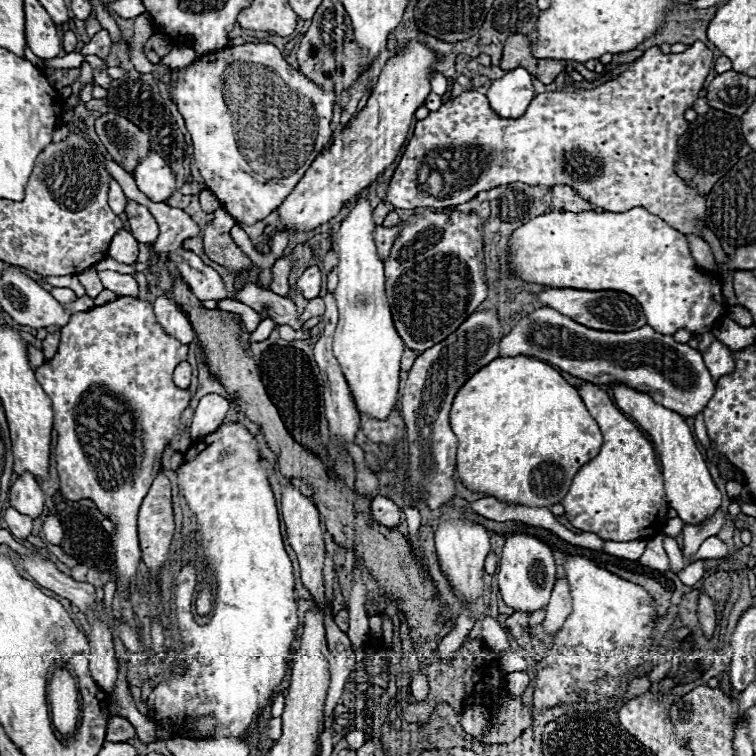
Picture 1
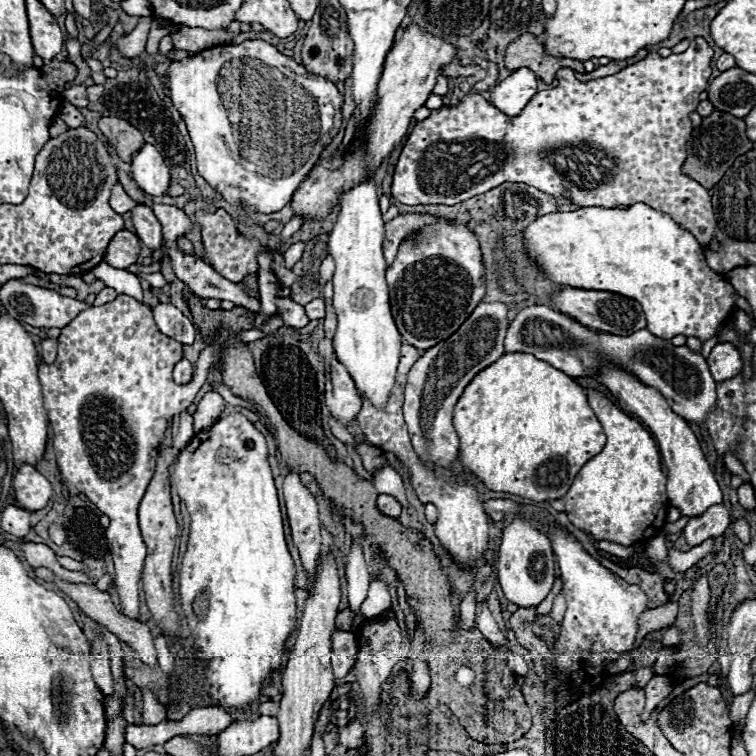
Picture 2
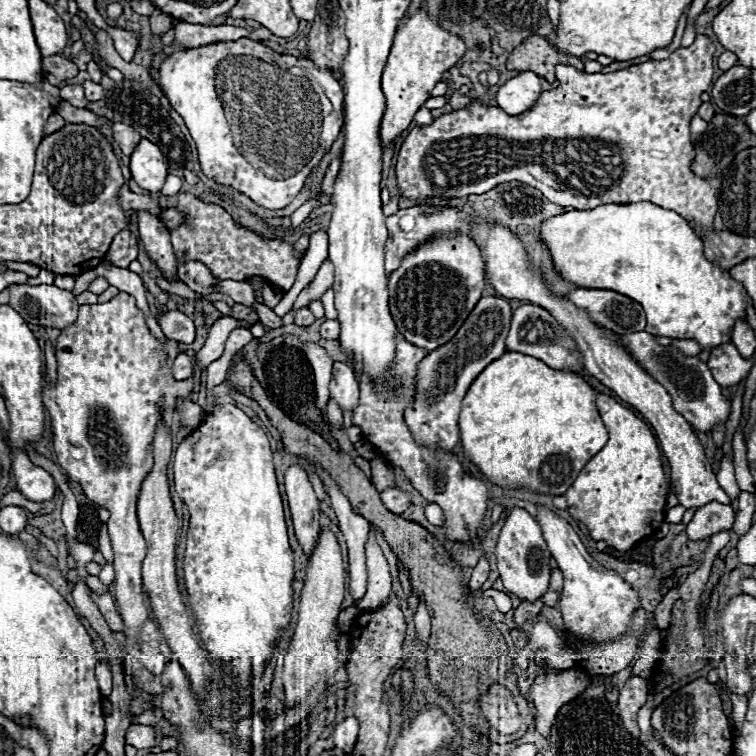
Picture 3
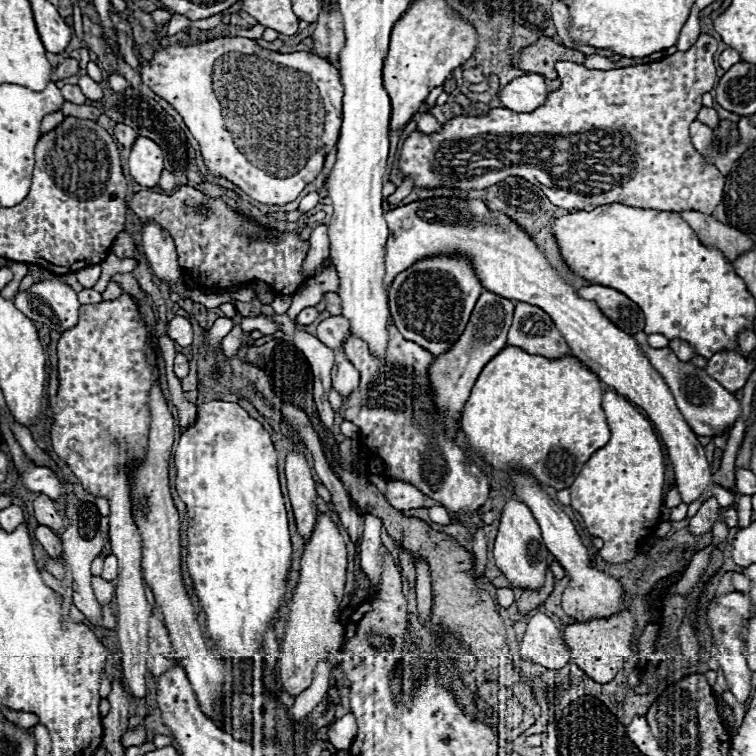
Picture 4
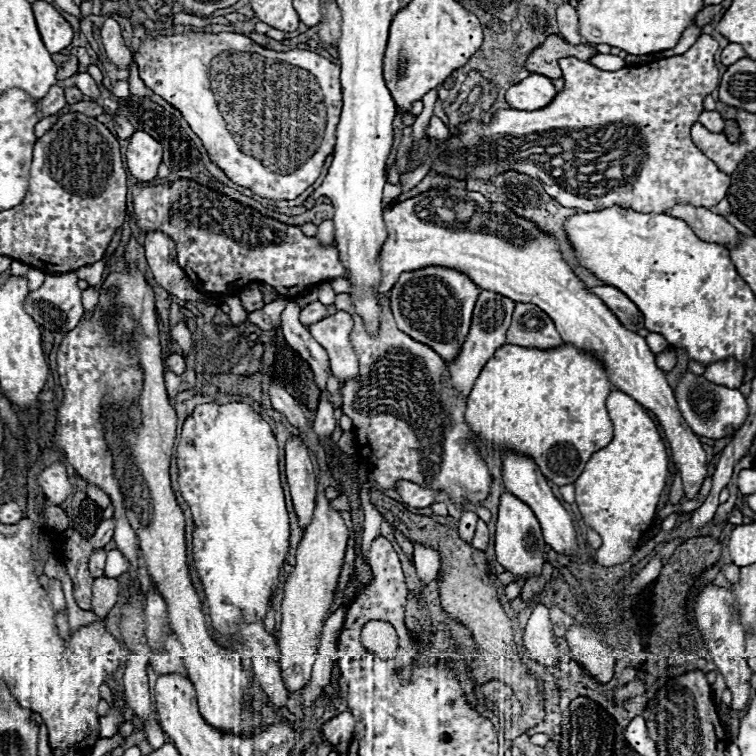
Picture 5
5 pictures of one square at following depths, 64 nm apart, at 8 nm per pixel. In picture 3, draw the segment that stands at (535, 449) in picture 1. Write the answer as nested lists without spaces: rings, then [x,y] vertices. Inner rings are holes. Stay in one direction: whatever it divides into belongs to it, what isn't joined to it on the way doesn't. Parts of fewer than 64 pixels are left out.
[[[504,352],[504,356],[478,374],[462,400],[458,428],[464,456],[500,488],[562,496],[584,464],[608,442],[608,432],[596,410],[594,396],[596,390],[580,374],[552,370],[542,360],[522,352]]]

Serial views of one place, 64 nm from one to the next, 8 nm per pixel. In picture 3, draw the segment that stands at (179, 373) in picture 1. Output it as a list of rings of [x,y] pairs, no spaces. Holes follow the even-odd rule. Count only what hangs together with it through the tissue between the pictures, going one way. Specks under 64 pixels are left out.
[[[180,354],[178,360],[174,362],[174,378],[176,380],[188,380],[192,376],[192,370],[194,370],[194,364],[192,360],[186,356],[186,354]]]

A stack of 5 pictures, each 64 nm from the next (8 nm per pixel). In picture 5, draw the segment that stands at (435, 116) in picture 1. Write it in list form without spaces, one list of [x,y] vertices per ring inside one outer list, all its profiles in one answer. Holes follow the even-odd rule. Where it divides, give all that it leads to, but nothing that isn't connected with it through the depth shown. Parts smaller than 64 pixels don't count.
[[[702,34],[684,54],[638,68],[626,66],[616,72],[598,70],[576,58],[562,58],[558,64],[564,88],[548,106],[534,112],[512,108],[498,110],[490,124],[478,120],[460,122],[456,126],[458,130],[442,144],[438,144],[438,140],[422,138],[418,142],[414,164],[420,166],[424,156],[430,154],[430,172],[464,182],[468,178],[492,180],[502,172],[516,170],[530,178],[538,178],[546,194],[558,204],[584,212],[610,206],[632,208],[636,212],[666,212],[676,204],[712,208],[726,196],[730,176],[718,170],[718,166],[692,144],[690,126],[704,110],[704,96],[720,82],[714,62],[716,52],[718,42],[712,36]],[[554,144],[560,144],[564,152],[572,156],[550,156],[550,146]],[[578,158],[596,158],[596,164],[608,162],[610,166],[620,166],[628,182],[604,196],[566,192],[566,184],[560,184],[560,178],[554,178],[552,170],[566,162],[576,162]]]

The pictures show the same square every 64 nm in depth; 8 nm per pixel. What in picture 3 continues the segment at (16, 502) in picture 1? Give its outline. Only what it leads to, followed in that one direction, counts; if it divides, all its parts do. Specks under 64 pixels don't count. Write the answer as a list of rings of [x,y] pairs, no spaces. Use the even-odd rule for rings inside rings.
[[[14,452],[14,476],[16,476],[16,488],[20,494],[30,502],[44,502],[50,500],[56,492],[52,476],[30,462],[30,458],[22,452]]]

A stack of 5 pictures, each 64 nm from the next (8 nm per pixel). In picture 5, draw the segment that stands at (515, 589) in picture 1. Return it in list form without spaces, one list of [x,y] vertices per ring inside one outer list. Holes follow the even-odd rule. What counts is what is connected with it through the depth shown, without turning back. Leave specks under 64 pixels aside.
[[[502,494],[496,522],[496,562],[504,566],[504,570],[512,572],[516,580],[528,580],[532,576],[540,576],[542,564],[546,562],[546,542],[540,532],[540,524],[534,512],[516,496]]]

